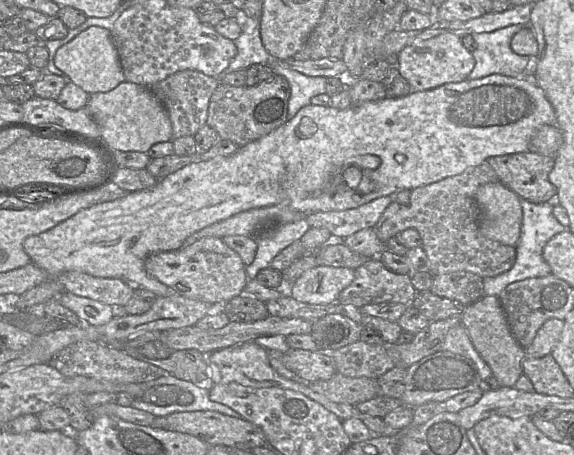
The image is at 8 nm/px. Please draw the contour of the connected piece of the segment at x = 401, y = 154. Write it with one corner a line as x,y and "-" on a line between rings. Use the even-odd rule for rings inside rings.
491,74
478,79
466,79
461,82
446,83
434,89
414,91
403,97
367,101
361,104
354,104
350,108
342,110
332,108
330,106
313,104
306,105
286,123
274,129
267,135
241,146
232,155
217,156
209,160
191,163
160,179
156,185
150,189
130,192
119,199
99,203
89,208
82,209
70,218
57,224
55,227
38,235
27,237
23,242
23,249
30,257
31,262
37,265
47,274
48,279
46,279
40,285
18,296
18,310
26,308
43,308
43,305
49,300
59,298
63,292
62,285
57,277
67,271
80,271
101,278
122,279
131,283
135,287
142,287
152,291
158,297
172,295
175,293
173,289
148,275
145,269
146,258
151,254
162,251
179,250
187,237
211,224
225,220
235,214
249,209
273,206
277,204
288,204
293,209
304,214
327,211
343,211
356,208
379,197
390,196
400,190
412,190
440,181
447,177
461,174
469,167
482,164
489,157
527,152
530,140
536,131
544,125
556,125
554,108
547,99
544,91
532,80
532,78
516,78
501,74
-
368,154
380,157
381,165
377,169
362,169
358,166
343,167
347,159

